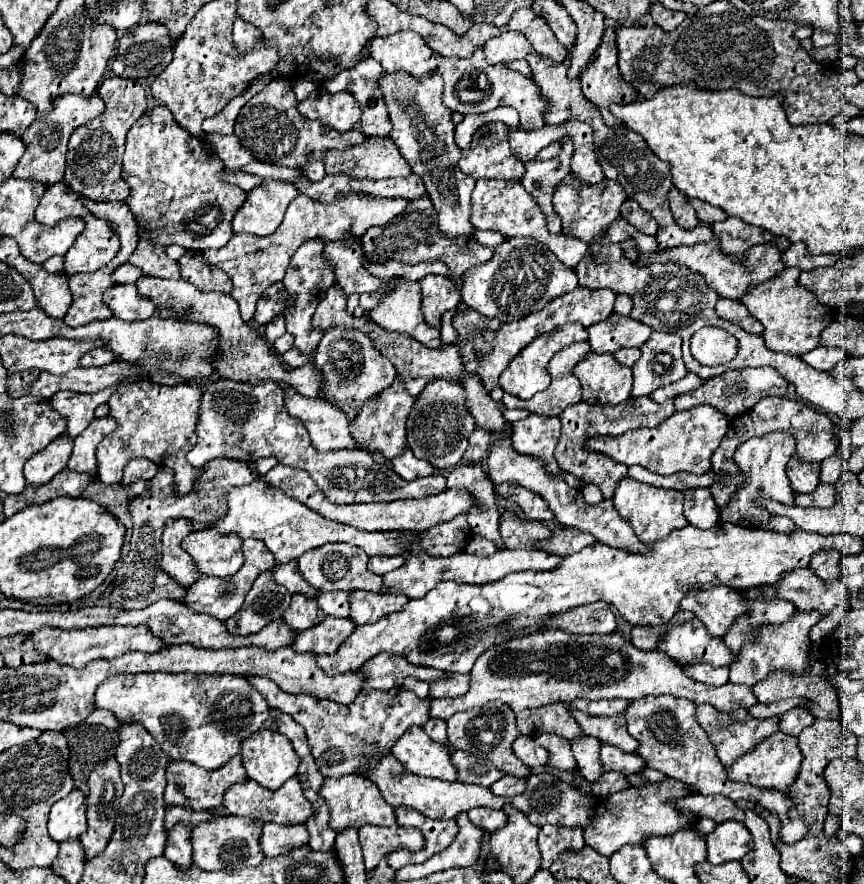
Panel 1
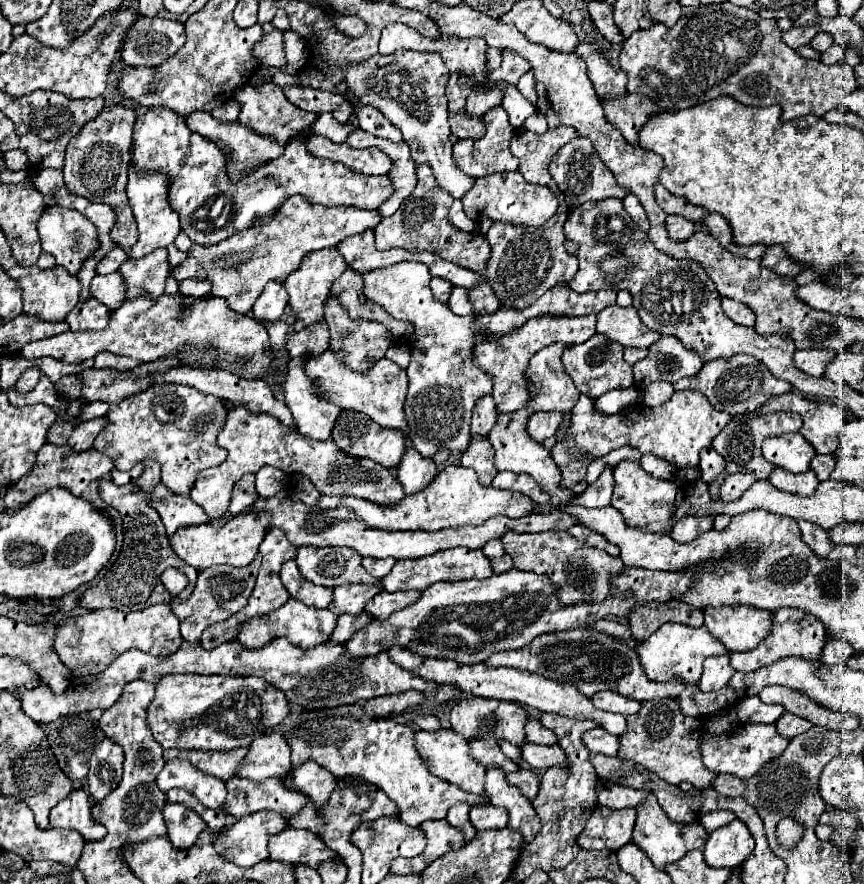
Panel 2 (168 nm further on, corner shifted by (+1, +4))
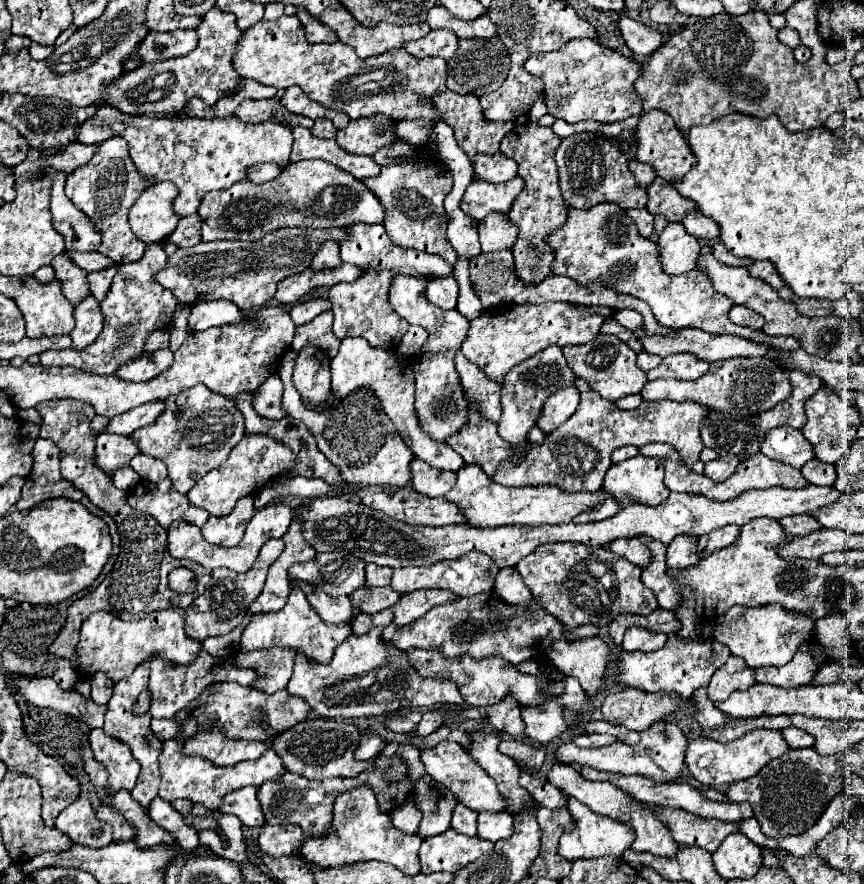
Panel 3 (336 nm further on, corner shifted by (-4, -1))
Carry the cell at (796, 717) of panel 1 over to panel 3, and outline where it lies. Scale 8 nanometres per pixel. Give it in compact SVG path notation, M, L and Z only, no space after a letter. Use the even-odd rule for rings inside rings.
M788 727L782 731L782 737L786 739L786 743L792 749L804 749L804 747L812 747L814 745L814 737L798 727Z

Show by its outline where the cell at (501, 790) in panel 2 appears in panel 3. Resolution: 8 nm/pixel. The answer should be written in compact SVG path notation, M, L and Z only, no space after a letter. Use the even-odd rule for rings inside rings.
M470 729L468 733L472 743L464 749L496 781L498 791L508 801L508 811L518 813L532 797L518 783L522 771L512 763L508 755L502 755L498 751L502 737L498 733L486 733L486 729Z

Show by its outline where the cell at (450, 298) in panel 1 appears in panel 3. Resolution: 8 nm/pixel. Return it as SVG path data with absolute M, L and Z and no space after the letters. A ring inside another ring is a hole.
M454 277L448 279L428 279L426 299L440 309L454 309L458 299L458 283Z

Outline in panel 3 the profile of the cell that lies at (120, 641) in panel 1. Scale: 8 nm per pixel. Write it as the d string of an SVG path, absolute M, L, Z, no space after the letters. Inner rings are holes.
M176 607L176 609L154 611L140 621L120 621L118 617L112 617L106 611L98 611L82 623L78 661L80 661L80 671L86 671L86 677L92 677L94 673L102 671L102 673L110 673L108 677L112 681L120 681L132 675L132 671L140 663L150 659L150 655L154 653L158 653L162 659L186 665L196 661L200 649L202 643L188 639L184 633L184 609Z

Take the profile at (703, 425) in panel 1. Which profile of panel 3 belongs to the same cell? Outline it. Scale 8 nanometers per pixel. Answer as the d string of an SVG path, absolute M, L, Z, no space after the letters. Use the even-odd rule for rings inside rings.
M576 377L574 387L580 393L580 403L576 413L562 423L556 431L548 433L544 443L528 443L528 455L514 465L512 459L506 459L496 469L492 477L494 483L506 487L524 487L524 485L556 485L562 491L598 491L602 487L604 475L612 465L610 453L624 445L642 447L646 443L670 443L680 451L682 461L694 469L696 473L704 471L704 463L700 461L702 439L700 439L700 423L708 413L708 407L698 405L694 401L674 403L674 401L642 401L634 411L622 411L616 403L602 399L584 383L584 379Z

